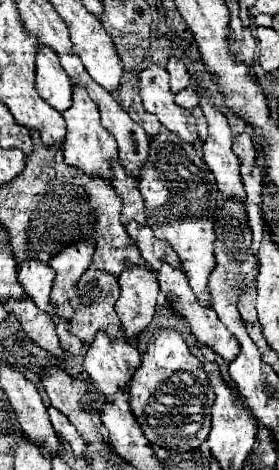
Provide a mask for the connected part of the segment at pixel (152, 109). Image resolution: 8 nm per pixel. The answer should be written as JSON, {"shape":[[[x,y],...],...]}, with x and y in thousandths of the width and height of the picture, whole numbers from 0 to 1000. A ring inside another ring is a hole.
{"shape":[[[538,136],[523,149],[495,157],[502,166],[502,200],[523,238],[559,243],[566,255],[624,285],[638,285],[659,302],[717,306],[710,281],[695,272],[695,247],[681,238],[638,230],[624,221],[624,200],[602,183],[602,153],[559,136]]]}

